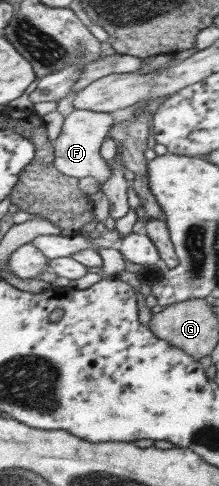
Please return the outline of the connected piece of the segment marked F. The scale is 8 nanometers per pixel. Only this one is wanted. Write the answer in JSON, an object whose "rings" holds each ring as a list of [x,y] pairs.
{"rings":[[[74,110],[64,117],[61,129],[53,141],[53,166],[58,172],[72,178],[89,181],[94,186],[109,177],[110,169],[99,155],[99,148],[108,136],[115,115],[88,110]]]}

